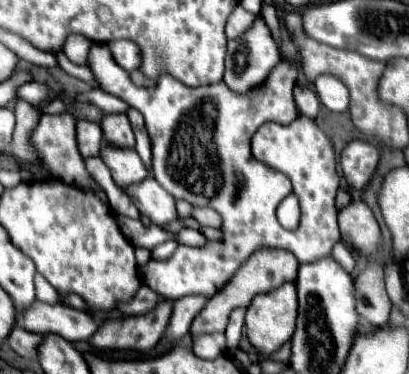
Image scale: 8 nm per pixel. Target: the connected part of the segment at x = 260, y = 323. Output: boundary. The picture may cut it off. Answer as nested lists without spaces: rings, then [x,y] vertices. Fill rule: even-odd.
[[[285,283],[277,291],[261,293],[255,295],[251,301],[247,313],[245,313],[245,327],[247,327],[247,337],[251,345],[255,345],[261,355],[271,355],[275,353],[285,341],[291,339],[295,331],[295,321],[297,321],[297,289],[295,283]]]

